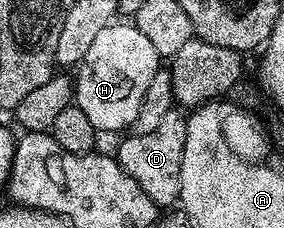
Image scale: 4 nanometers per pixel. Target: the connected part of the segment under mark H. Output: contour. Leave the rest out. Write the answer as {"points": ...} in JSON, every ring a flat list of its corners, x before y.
{"points":[[114,21,95,36,91,49,87,49,76,68,75,106,83,109,87,121,91,121,98,133,124,132,132,128,140,117,141,107,158,68,159,56,155,45,151,45,151,41,147,41,132,22]]}

